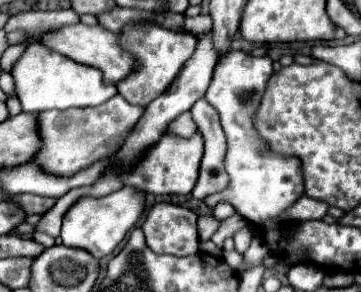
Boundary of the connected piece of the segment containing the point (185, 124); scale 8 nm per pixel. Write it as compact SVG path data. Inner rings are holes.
M190 110L182 112L176 120L172 120L172 122L168 124L168 132L180 134L180 136L192 136L194 132L198 132L198 128L196 128L196 124L194 124L194 120L192 120Z

